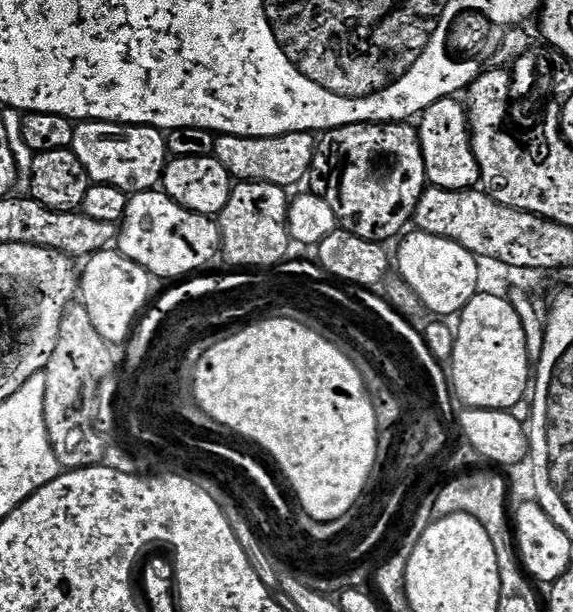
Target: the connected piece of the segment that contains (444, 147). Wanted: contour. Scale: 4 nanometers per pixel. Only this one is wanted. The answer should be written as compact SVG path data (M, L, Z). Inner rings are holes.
M458 98L442 99L429 105L418 120L417 130L430 186L450 191L470 191L480 182L477 157L471 148L471 125L467 121L467 108Z

